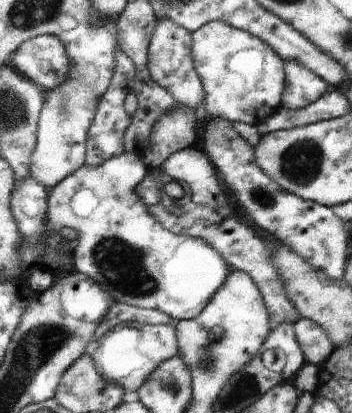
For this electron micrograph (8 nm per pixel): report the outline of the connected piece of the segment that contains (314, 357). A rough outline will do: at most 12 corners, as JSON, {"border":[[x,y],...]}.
{"border":[[301,318],[293,325],[305,362],[320,366],[335,351],[326,331]]}

